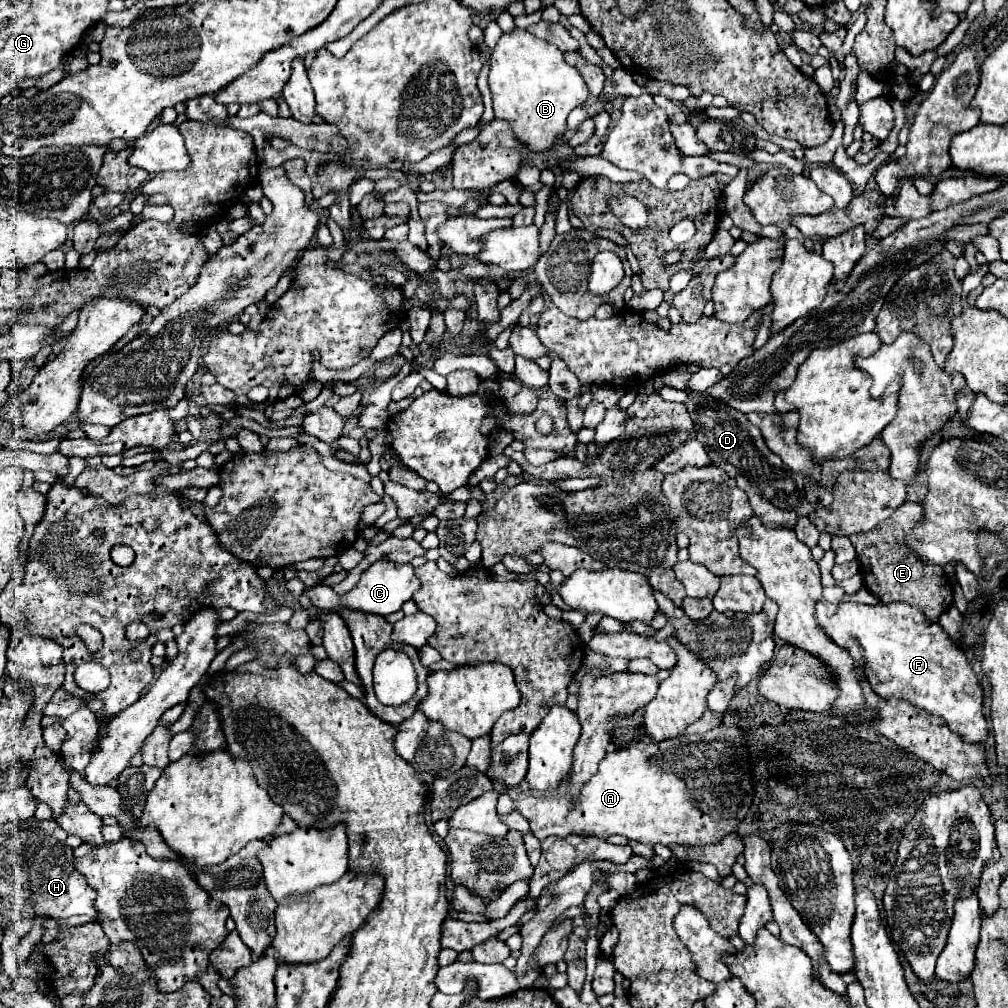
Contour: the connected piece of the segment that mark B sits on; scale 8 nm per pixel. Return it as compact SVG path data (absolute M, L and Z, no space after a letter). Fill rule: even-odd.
M513 28L513 32L503 32L503 36L499 38L497 46L493 48L491 54L491 70L489 70L489 88L493 94L493 110L495 110L495 118L501 120L511 120L513 122L513 132L517 134L519 140L523 140L529 150L533 152L541 152L553 146L553 138L561 132L565 132L565 120L569 116L569 112L575 106L585 104L589 90L585 86L585 80L581 78L579 70L575 66L569 66L561 54L561 50L557 50L557 46L553 46L551 42L543 42L539 38L535 38L533 34L529 34L523 28Z

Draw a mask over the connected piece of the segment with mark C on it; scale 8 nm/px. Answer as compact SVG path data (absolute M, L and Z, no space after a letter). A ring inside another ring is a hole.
M377 560L375 564L371 564L363 574L361 580L355 584L355 588L343 596L335 594L333 588L325 586L325 584L317 584L313 588L307 590L307 596L311 598L311 602L317 608L325 608L325 610L359 610L359 612L367 612L367 614L379 614L379 616L387 616L393 614L397 610L401 610L403 602L411 600L411 596L415 594L415 590L421 586L421 582L417 580L413 566L411 564L395 564L389 560Z

